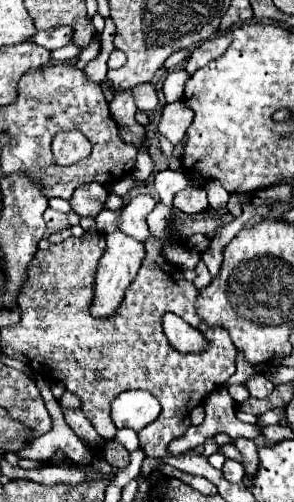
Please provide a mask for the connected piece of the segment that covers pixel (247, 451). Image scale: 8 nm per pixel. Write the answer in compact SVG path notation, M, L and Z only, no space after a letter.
M237 439L235 441L237 451L241 453L241 465L247 473L249 479L253 479L257 475L259 469L259 457L257 457L257 445L251 439Z

